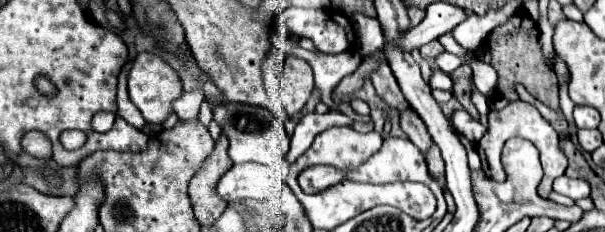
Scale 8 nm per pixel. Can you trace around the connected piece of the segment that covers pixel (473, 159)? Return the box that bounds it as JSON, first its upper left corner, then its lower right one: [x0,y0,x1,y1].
[456,132,482,172]

